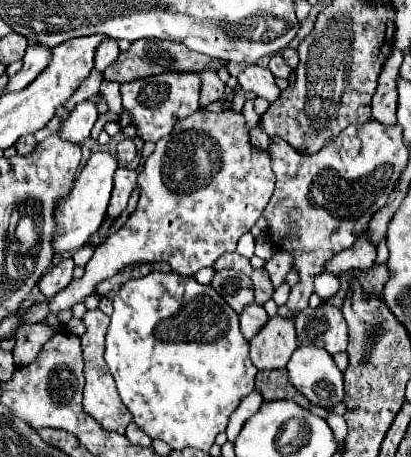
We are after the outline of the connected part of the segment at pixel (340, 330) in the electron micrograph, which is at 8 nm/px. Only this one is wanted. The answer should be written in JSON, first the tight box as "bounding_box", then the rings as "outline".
{"bounding_box":[295,304,347,354],"outline":[[[321,304],[319,308],[305,308],[295,318],[299,344],[315,344],[329,354],[347,350],[347,322],[339,308]]]}

